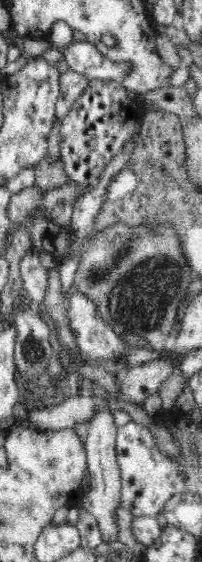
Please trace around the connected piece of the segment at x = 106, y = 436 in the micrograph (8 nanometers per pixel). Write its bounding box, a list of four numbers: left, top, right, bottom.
[78,408,121,543]

